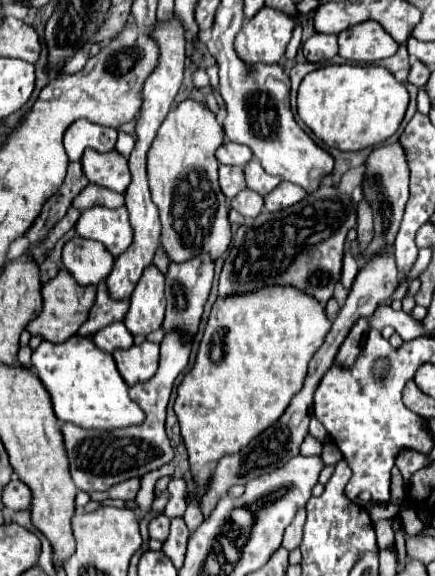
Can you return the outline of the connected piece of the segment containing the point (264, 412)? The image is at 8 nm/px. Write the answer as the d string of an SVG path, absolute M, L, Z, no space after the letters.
M262 288L250 296L216 300L196 362L178 386L174 402L196 492L206 488L210 464L246 448L284 414L330 326L324 308L296 288Z

